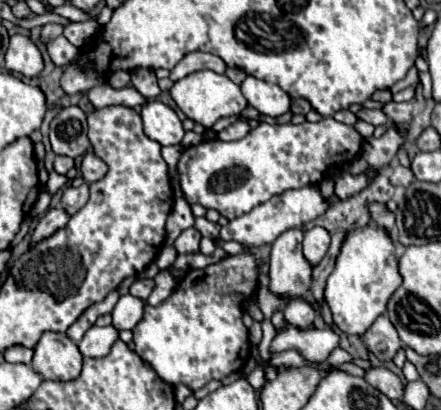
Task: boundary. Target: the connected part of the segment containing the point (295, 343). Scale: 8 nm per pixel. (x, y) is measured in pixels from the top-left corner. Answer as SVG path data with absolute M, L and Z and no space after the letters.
M290 324L278 332L278 336L272 340L270 350L272 352L284 352L284 350L296 350L304 360L324 364L326 358L332 354L334 348L338 348L340 338L332 328L308 328L298 330Z

